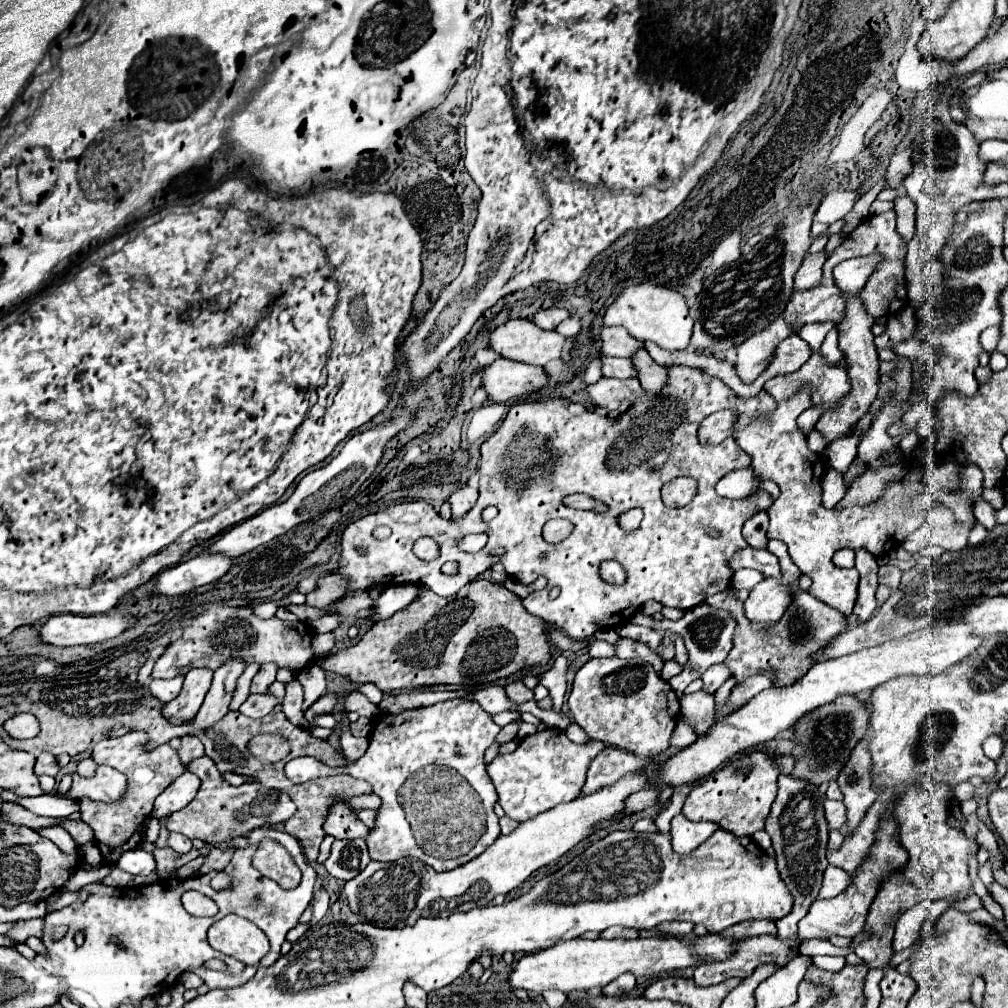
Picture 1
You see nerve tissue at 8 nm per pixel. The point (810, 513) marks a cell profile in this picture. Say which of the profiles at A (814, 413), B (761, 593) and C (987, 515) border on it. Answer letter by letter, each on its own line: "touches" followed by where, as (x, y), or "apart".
A: touches (797, 421)
B: touches (788, 552)
C: touches (972, 510)

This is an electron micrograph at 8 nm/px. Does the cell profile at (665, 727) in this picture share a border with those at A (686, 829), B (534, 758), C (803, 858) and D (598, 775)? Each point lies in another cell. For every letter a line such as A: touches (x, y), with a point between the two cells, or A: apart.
A: apart
B: touches (599, 740)
C: apart
D: touches (631, 751)

